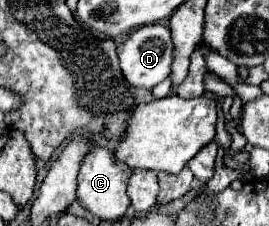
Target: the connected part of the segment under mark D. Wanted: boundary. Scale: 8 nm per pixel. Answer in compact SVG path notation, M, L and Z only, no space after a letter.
M158 22L132 30L126 42L118 48L118 58L120 58L120 70L132 86L152 90L156 84L160 84L164 78L170 76L170 64L172 64L170 30Z

